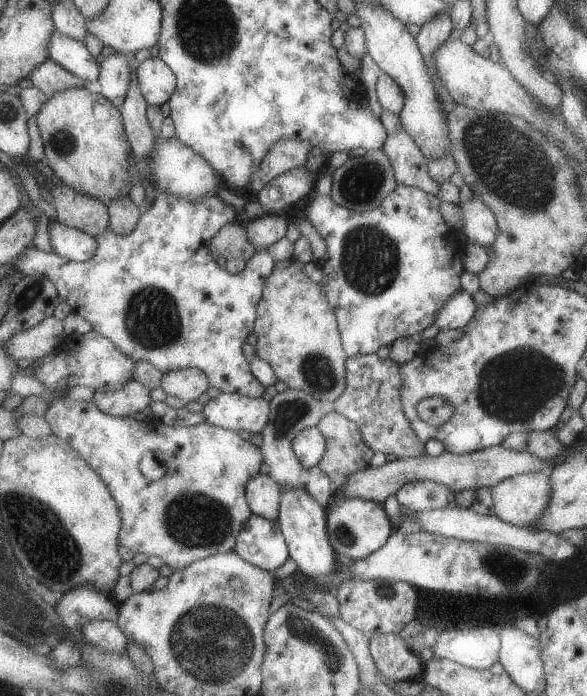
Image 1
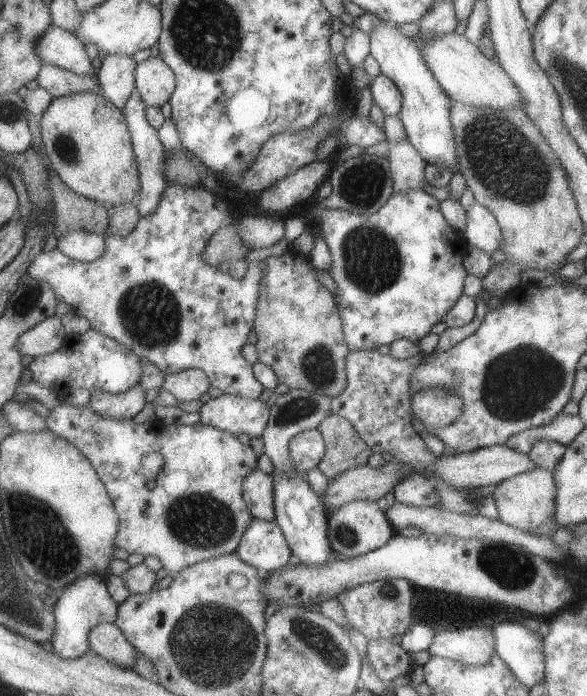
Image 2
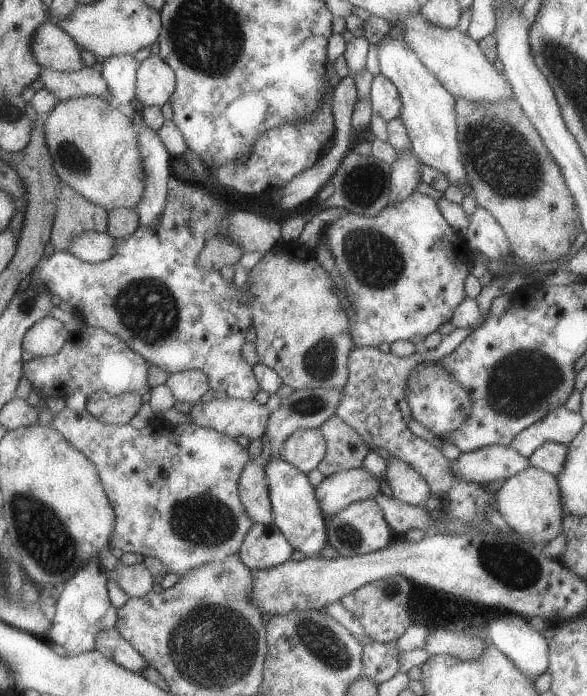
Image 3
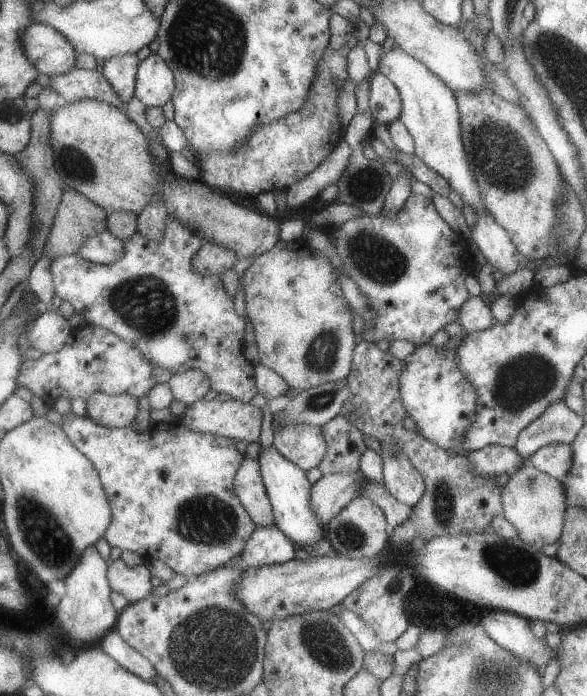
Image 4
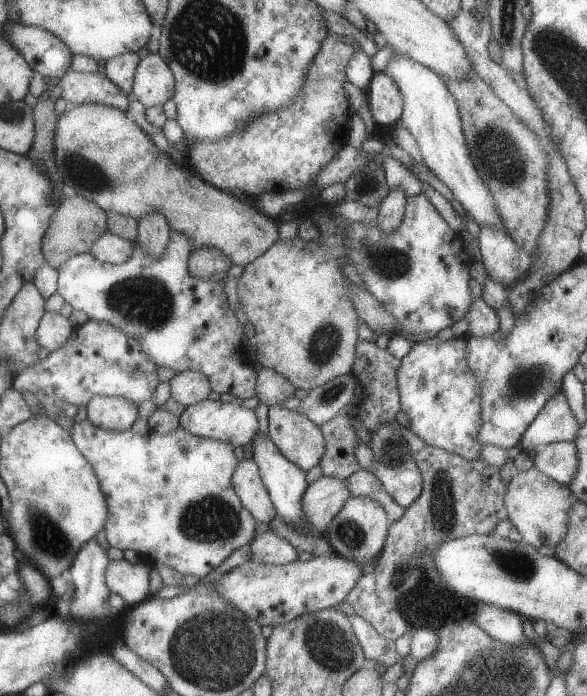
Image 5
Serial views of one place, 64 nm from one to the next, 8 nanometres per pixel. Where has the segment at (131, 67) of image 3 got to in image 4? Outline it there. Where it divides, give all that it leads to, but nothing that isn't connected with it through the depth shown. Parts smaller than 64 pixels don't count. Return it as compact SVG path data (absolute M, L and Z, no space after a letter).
M126 53L124 56L108 59L100 68L119 99L126 104L135 94L135 76L140 61L136 54Z

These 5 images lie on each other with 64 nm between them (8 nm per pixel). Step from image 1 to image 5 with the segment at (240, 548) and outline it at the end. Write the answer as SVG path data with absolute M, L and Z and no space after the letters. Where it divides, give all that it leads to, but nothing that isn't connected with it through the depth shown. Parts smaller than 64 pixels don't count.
M273 530L259 534L251 546L251 559L273 565L287 565L299 560L299 553L290 542L278 537Z

